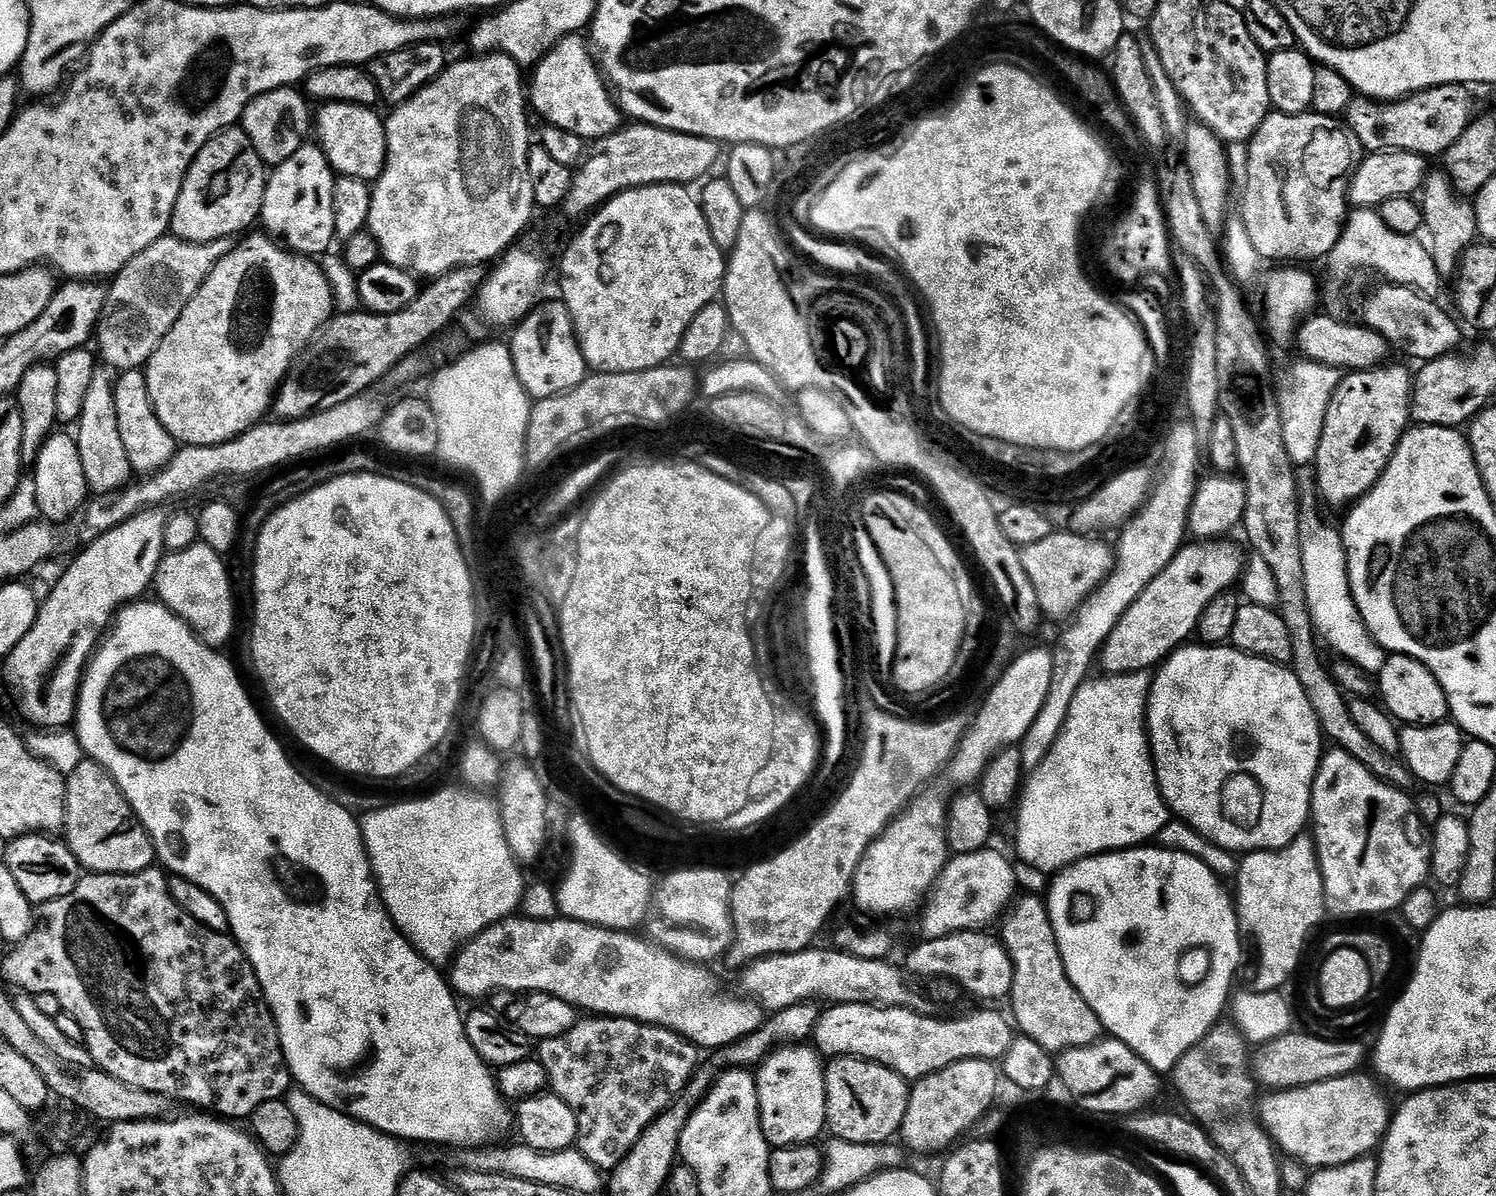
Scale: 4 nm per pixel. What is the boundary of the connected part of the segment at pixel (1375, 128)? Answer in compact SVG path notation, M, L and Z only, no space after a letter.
M1443 84L1437 88L1428 88L1425 92L1414 92L1410 96L1405 96L1403 100L1374 100L1367 96L1357 95L1350 102L1348 106L1348 111L1346 113L1346 126L1350 131L1355 134L1358 138L1358 142L1364 147L1365 153L1370 152L1413 152L1419 156L1427 156L1429 158L1440 158L1443 157L1446 150L1450 150L1450 146L1454 146L1454 142L1458 142L1458 138L1462 138L1462 134L1466 131L1469 124L1472 123L1474 119L1474 113L1472 113L1472 96L1467 87L1463 84Z

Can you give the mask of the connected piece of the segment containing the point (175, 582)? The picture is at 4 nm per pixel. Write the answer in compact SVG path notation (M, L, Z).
M198 542L181 552L170 552L165 555L164 561L158 566L154 581L154 592L157 592L159 603L164 604L179 618L184 621L196 634L196 639L201 640L208 647L217 650L223 649L223 644L232 636L236 628L236 604L232 601L232 580L228 577L228 568L224 565L225 557L214 551L203 542Z

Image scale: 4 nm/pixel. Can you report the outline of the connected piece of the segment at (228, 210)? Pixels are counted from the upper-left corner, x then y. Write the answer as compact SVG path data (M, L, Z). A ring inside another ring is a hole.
M233 126L219 132L194 158L186 178L182 182L182 190L178 194L178 202L172 215L171 235L185 240L188 244L205 244L215 240L228 240L232 236L239 237L247 233L252 223L261 219L263 196L266 194L269 173L250 138L244 133L243 127Z

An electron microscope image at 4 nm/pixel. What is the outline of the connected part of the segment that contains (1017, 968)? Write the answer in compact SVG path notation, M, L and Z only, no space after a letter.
M1023 896L1002 920L1002 943L1014 966L1011 1019L1023 1035L1034 1038L1038 1046L1053 1054L1072 1048L1091 1048L1105 1035L1102 1022L1066 974L1047 903L1041 897L1039 900L1036 896Z

